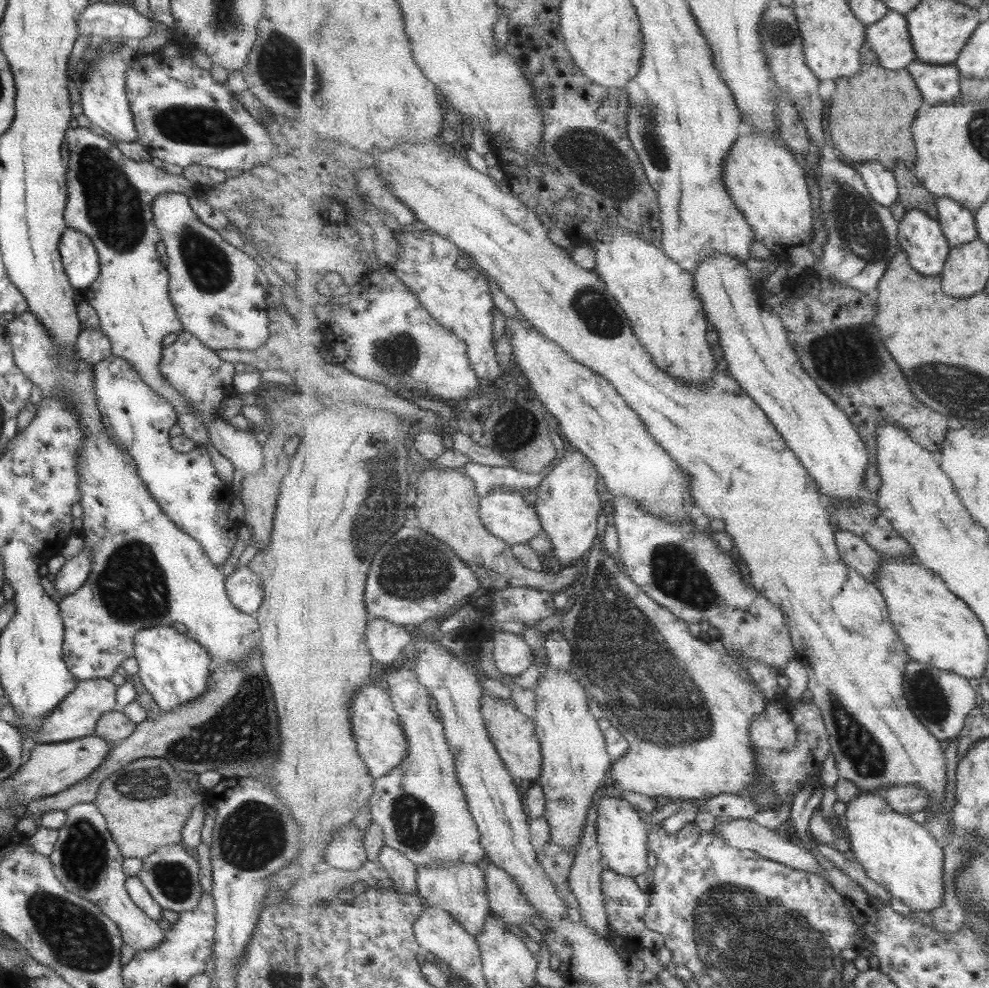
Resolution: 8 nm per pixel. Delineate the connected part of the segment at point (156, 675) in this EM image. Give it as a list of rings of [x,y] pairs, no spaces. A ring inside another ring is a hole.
[[[159,624],[138,630],[133,637],[132,657],[138,664],[140,685],[151,695],[161,711],[171,712],[206,691],[213,664],[210,654],[187,634],[179,633],[169,625]]]

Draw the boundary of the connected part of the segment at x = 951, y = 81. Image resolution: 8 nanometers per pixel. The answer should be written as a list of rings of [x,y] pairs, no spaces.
[[[913,61],[907,68],[923,94],[926,106],[947,105],[962,95],[962,74],[955,64],[938,65]]]

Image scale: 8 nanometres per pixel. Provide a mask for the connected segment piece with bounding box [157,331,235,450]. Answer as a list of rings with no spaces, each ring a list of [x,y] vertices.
[[[182,331],[177,334],[177,339],[170,345],[161,349],[161,360],[157,364],[157,371],[165,383],[178,392],[194,413],[175,414],[176,425],[181,429],[181,434],[189,438],[197,449],[206,449],[209,439],[207,428],[204,424],[206,416],[218,416],[219,404],[223,398],[235,395],[232,385],[235,375],[234,366],[220,358],[209,348],[206,348],[199,339]]]

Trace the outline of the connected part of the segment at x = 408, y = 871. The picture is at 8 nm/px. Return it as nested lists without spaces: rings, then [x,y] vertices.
[[[385,846],[378,862],[389,871],[397,892],[418,894],[418,868],[409,858],[403,856],[399,850]]]

